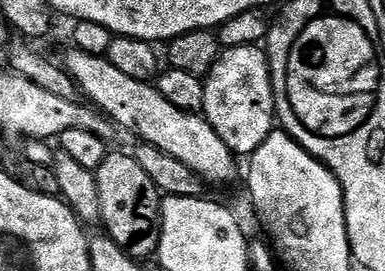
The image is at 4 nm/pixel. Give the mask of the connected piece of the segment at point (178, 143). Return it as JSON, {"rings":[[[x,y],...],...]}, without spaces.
{"rings":[[[72,47],[70,51],[71,53],[61,60],[62,67],[75,80],[80,93],[86,98],[88,96],[92,100],[90,103],[115,123],[116,129],[123,131],[124,128],[125,131],[140,136],[138,139],[142,143],[157,146],[157,150],[165,150],[165,154],[173,154],[177,162],[184,164],[190,172],[196,172],[208,185],[227,184],[234,178],[237,163],[235,153],[229,150],[229,146],[225,146],[225,142],[221,142],[221,138],[217,138],[217,130],[213,130],[213,126],[209,126],[209,122],[204,120],[202,115],[177,110],[177,106],[167,101],[154,83],[146,84],[137,82],[137,78],[127,77],[123,71],[117,70],[117,66],[113,66],[113,62],[109,62],[106,56],[85,54],[76,47]]]}

